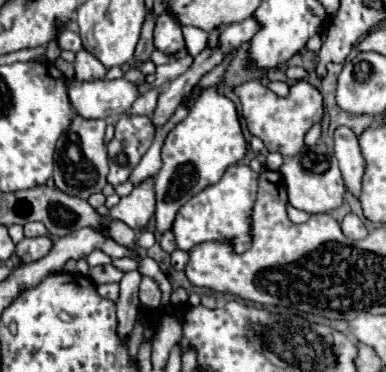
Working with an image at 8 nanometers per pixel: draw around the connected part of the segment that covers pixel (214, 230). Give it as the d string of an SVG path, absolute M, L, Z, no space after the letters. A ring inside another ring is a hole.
M246 164L230 166L220 182L208 186L194 198L190 198L176 214L172 232L180 250L190 250L192 246L208 240L232 240L236 252L244 252L250 246L250 210L258 190L260 172L250 170Z

